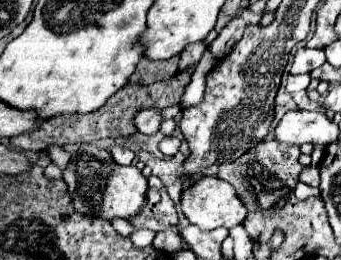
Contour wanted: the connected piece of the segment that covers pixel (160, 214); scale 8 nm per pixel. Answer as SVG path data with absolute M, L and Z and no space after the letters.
M151 175L147 179L149 187L147 187L147 199L145 199L145 207L141 207L141 211L133 217L127 219L135 229L151 229L151 231L161 231L167 227L177 227L177 213L175 213L175 205L167 195L167 189L163 187L163 183L159 181L159 177Z

